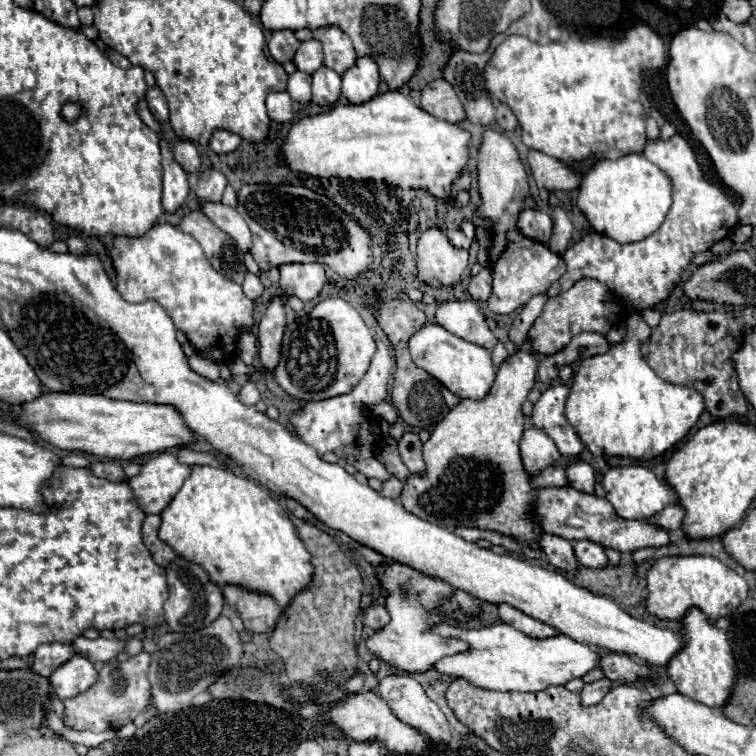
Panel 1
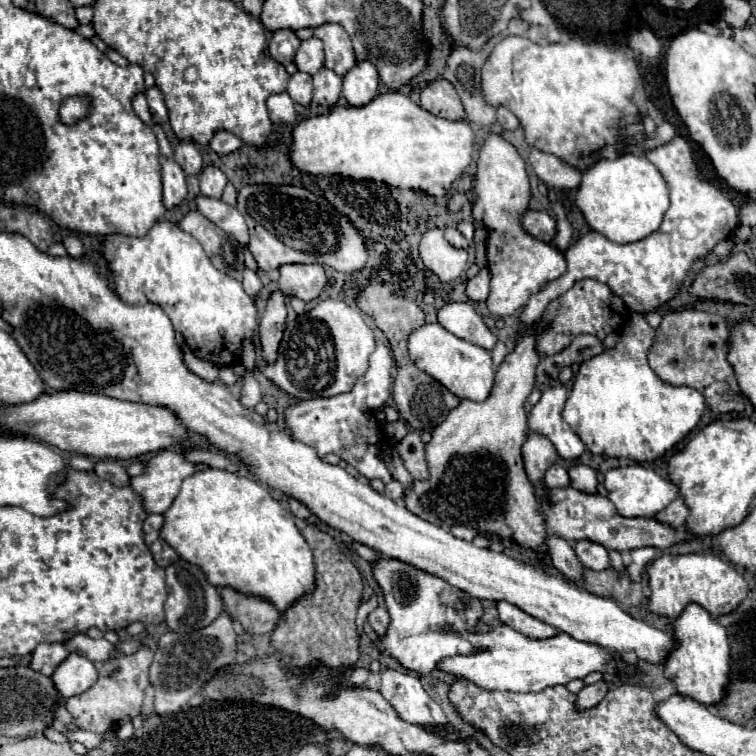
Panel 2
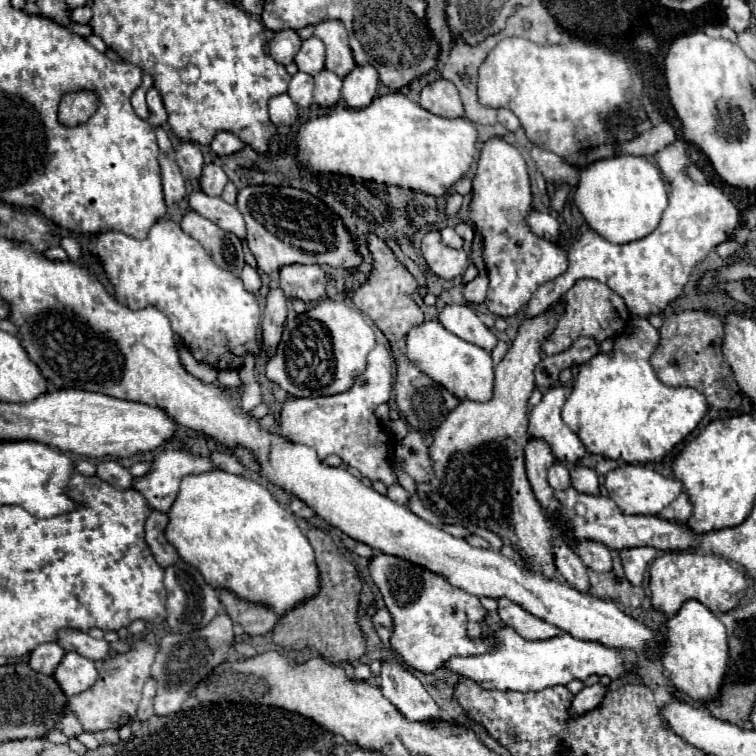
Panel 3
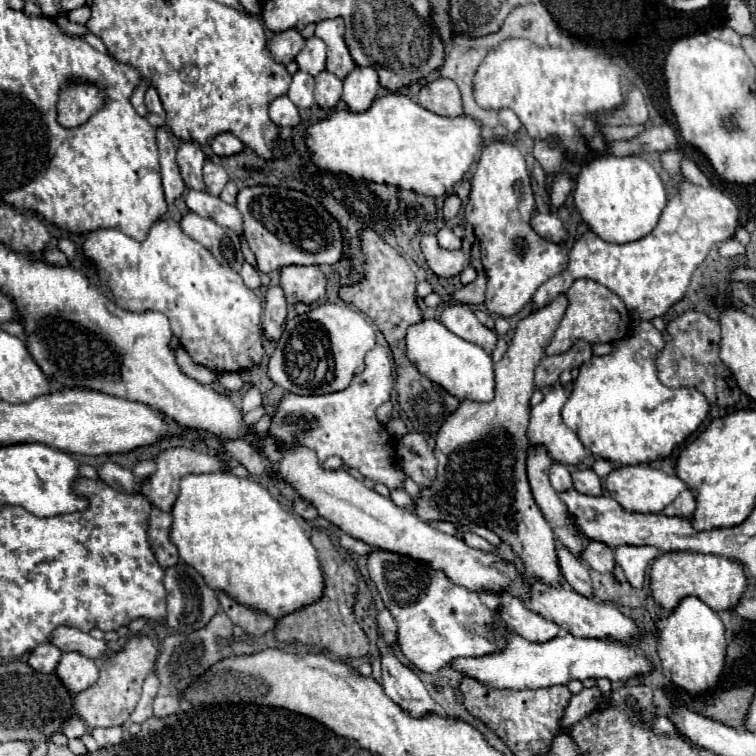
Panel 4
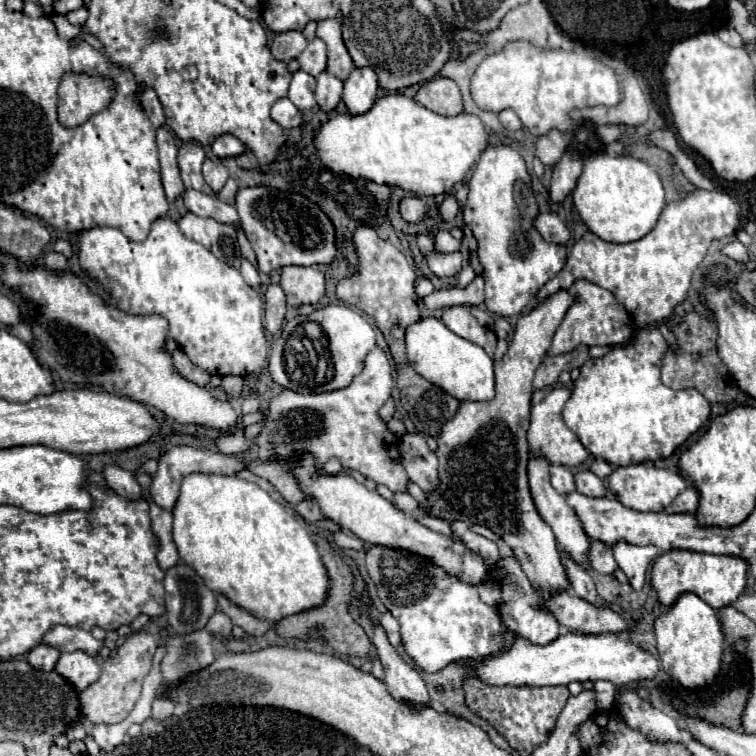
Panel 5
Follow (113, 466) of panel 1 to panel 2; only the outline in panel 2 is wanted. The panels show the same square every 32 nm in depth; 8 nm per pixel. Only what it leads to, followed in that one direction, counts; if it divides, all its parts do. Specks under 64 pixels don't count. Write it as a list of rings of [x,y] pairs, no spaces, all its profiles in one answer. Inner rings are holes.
[[[102,460],[96,464],[94,474],[100,476],[102,480],[108,480],[110,484],[122,488],[130,484],[130,476],[126,474],[126,468],[122,468],[116,460]]]

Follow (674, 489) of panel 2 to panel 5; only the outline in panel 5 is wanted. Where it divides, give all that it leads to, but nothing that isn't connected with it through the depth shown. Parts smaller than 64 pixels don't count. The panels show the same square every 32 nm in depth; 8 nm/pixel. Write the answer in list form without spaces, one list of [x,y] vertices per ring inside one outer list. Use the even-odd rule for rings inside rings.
[[[630,464],[616,468],[608,478],[608,488],[616,494],[616,500],[620,500],[628,508],[636,508],[642,512],[660,512],[672,504],[672,500],[688,486],[688,482],[678,474],[664,468],[656,468],[652,464]]]

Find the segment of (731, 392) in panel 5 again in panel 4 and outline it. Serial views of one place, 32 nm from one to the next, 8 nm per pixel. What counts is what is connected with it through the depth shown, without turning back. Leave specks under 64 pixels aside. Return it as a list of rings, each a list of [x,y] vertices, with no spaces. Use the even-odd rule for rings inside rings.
[[[686,312],[680,318],[668,322],[668,332],[664,334],[666,348],[660,352],[656,366],[662,384],[668,388],[696,388],[706,396],[710,404],[716,406],[734,406],[740,398],[740,388],[734,382],[730,370],[722,364],[718,356],[718,320],[708,318],[702,312]]]

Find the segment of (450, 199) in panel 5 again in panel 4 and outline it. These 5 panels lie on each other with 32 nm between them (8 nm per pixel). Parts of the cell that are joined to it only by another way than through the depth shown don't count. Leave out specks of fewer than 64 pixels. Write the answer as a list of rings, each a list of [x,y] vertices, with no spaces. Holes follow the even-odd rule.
[[[450,194],[450,196],[446,196],[446,200],[444,200],[444,206],[442,206],[444,218],[446,218],[446,220],[454,218],[454,216],[458,214],[460,206],[462,206],[462,202],[460,202],[460,198],[458,198],[456,194]]]

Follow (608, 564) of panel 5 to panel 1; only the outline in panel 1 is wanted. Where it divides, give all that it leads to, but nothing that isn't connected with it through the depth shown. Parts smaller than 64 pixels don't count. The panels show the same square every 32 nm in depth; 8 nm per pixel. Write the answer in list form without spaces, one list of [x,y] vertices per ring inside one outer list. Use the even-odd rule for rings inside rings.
[[[592,540],[574,542],[574,554],[576,554],[578,562],[586,568],[606,568],[608,566],[604,548]]]

